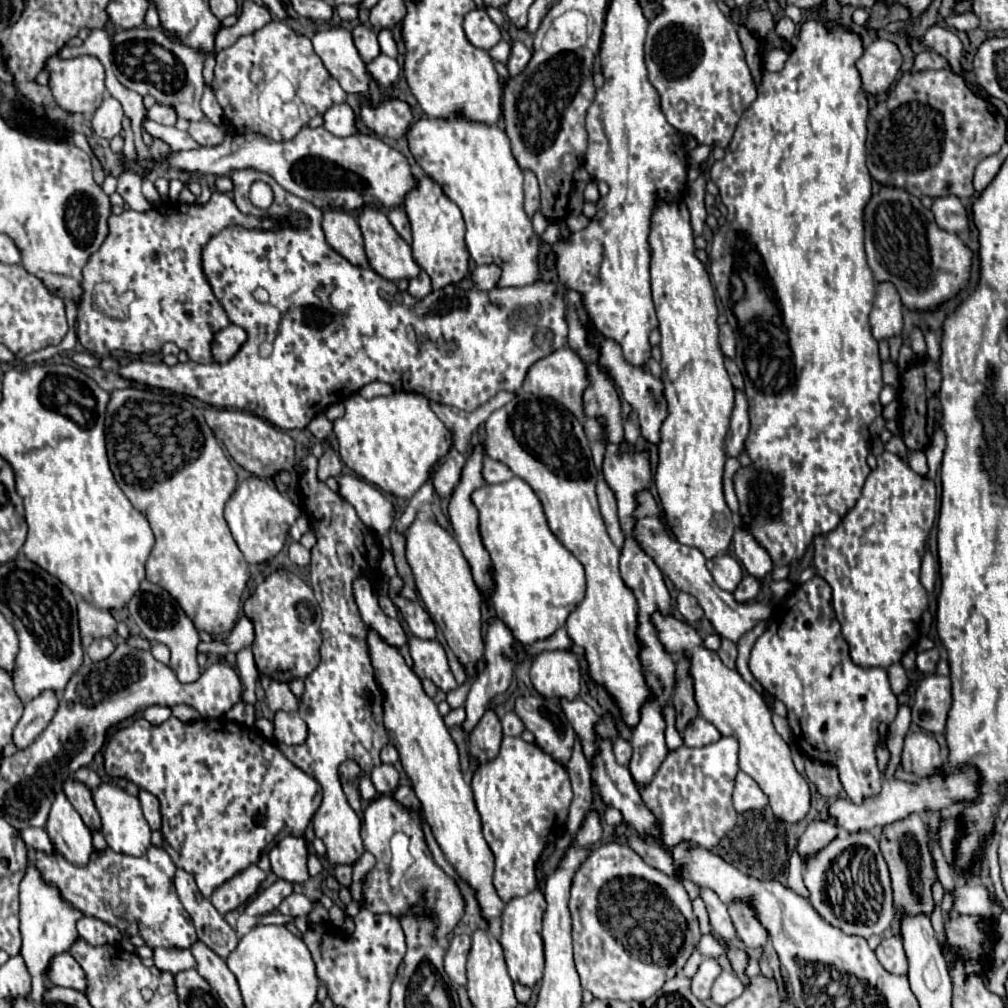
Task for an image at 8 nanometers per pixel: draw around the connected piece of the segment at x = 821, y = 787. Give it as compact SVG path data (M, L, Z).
M807 758L805 760L805 774L807 774L809 782L815 784L817 790L823 796L827 796L829 800L837 798L841 794L841 790L843 790L843 784L839 782L839 772L833 766L821 764L819 760Z

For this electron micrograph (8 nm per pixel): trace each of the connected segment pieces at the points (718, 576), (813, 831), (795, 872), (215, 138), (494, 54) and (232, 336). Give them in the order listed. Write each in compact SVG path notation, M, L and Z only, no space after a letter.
M717 554L715 558L707 560L707 568L717 586L727 592L735 592L739 582L743 580L743 568L739 566L737 558L729 554Z
M813 820L797 844L797 852L801 860L805 862L807 858L811 858L811 854L819 854L819 850L831 844L839 836L839 832L841 832L839 826L835 826L835 822L831 820Z
M793 852L791 860L789 860L789 880L787 880L787 882L789 882L787 886L789 886L795 894L799 894L799 896L803 896L805 900L809 900L809 898L807 898L807 888L803 886L803 864L801 864L797 852Z
M193 122L189 126L189 134L201 146L215 146L223 140L223 134L219 132L219 128L209 122Z
M501 40L499 44L495 44L491 50L489 50L489 54L491 54L491 58L493 60L499 60L499 62L507 62L507 58L509 58L509 50L511 50L511 46L505 42L505 40Z
M229 324L227 328L219 330L219 334L215 334L213 344L211 344L211 352L213 352L213 360L215 362L227 362L233 358L233 354L241 348L241 344L247 340L247 334L243 328Z

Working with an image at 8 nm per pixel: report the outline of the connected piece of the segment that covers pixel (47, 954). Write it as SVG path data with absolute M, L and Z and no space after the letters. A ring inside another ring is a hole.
M29 864L27 874L21 882L21 934L23 934L23 948L21 948L21 956L25 960L25 966L31 974L31 992L29 992L29 1000L41 1004L43 1002L43 994L47 994L47 966L51 966L51 958L55 958L55 954L63 954L69 952L71 946L75 944L75 938L79 938L75 922L83 916L81 912L73 910L69 904L65 904L59 898L57 888L47 886L37 868L33 864Z

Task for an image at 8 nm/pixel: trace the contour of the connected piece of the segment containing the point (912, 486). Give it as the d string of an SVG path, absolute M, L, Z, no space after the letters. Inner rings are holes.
M883 452L877 456L877 468L869 472L855 506L843 516L835 530L819 534L813 540L813 566L817 568L817 574L831 586L833 608L849 644L851 660L857 666L889 668L891 664L901 662L903 654L919 638L919 622L927 610L927 592L919 580L919 574L923 556L927 552L927 536L937 514L935 504L935 482L913 472L901 456Z

